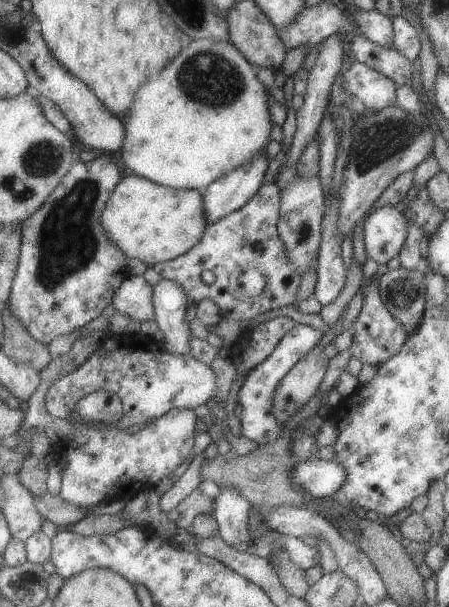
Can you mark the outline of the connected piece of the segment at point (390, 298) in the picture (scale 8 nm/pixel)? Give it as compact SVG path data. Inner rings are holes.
M404 267L387 270L380 276L379 291L389 310L389 313L399 320L408 334L415 333L417 327L423 323L423 314L426 307L425 275L420 269L409 271Z

